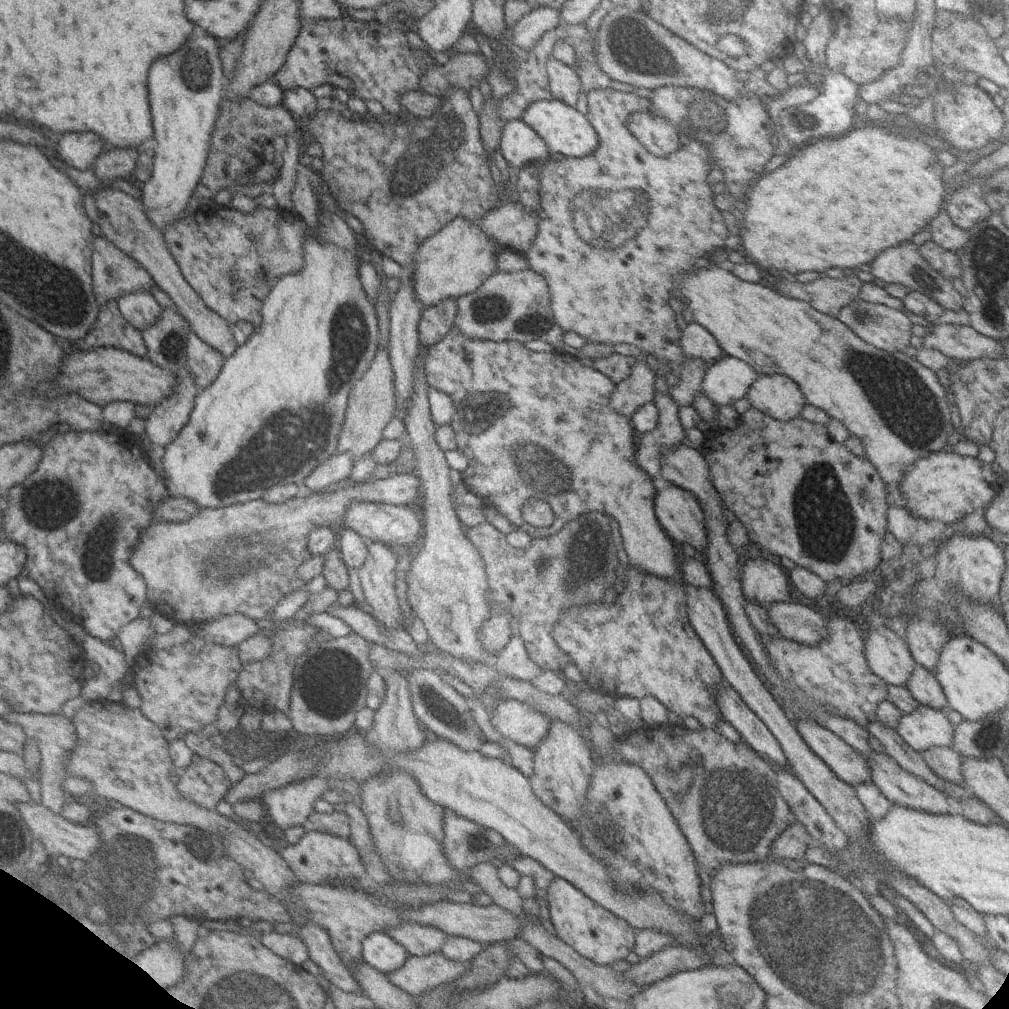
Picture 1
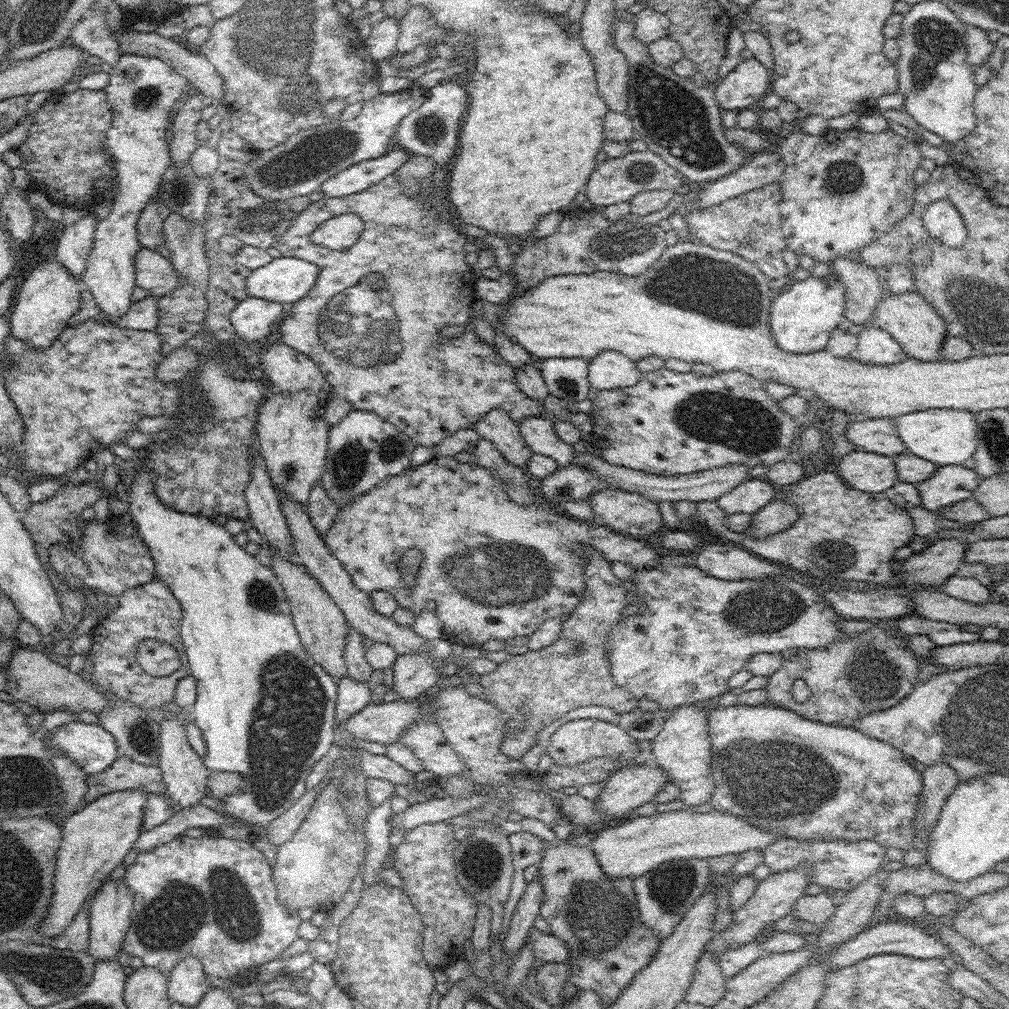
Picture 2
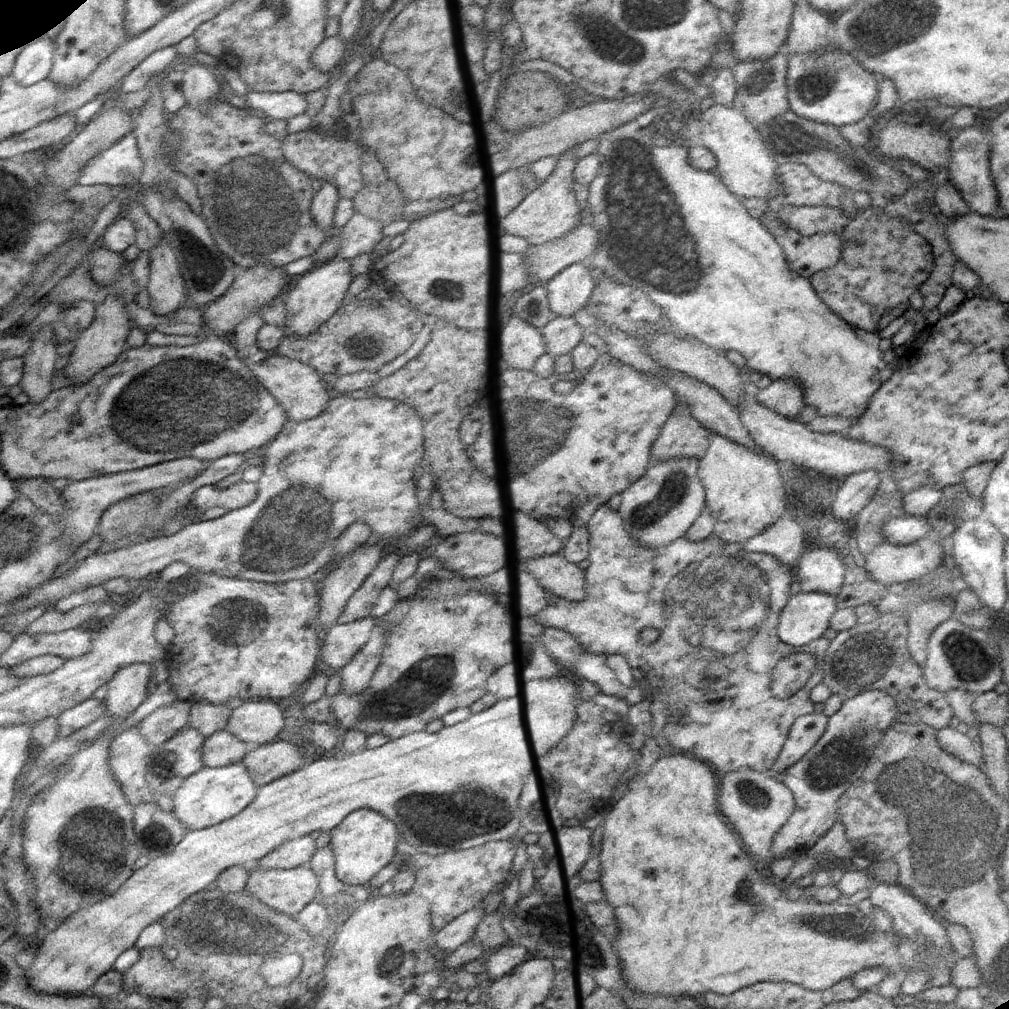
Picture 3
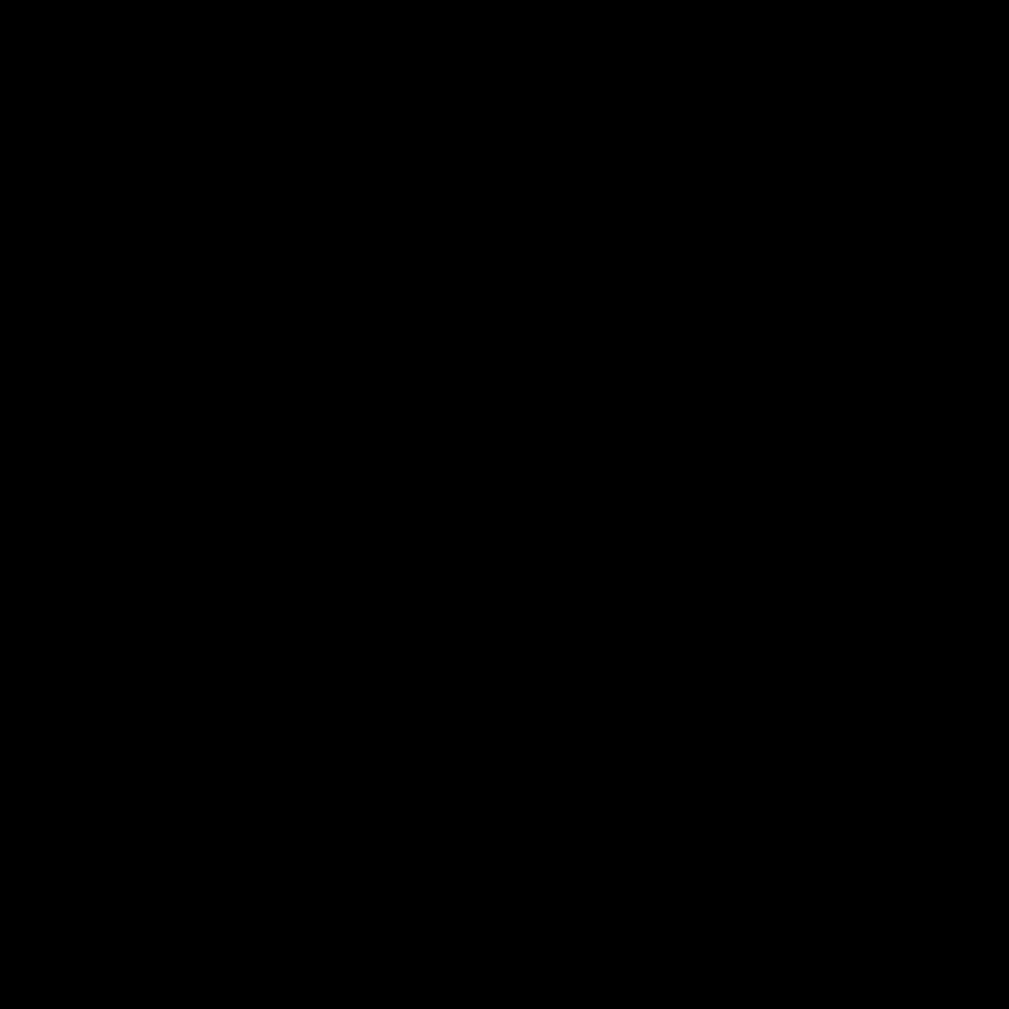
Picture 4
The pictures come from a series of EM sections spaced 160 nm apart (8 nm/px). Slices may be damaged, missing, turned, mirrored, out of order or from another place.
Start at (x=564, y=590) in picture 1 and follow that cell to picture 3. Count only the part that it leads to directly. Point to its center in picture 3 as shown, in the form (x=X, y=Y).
(x=455, y=368)

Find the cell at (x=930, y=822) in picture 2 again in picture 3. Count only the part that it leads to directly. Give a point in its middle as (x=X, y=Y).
(x=41, y=491)

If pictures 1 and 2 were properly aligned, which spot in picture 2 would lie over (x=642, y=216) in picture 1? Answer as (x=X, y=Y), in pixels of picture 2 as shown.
(x=386, y=295)

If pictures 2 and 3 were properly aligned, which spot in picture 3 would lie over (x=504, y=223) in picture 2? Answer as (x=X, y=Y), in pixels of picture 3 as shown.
(x=652, y=762)

